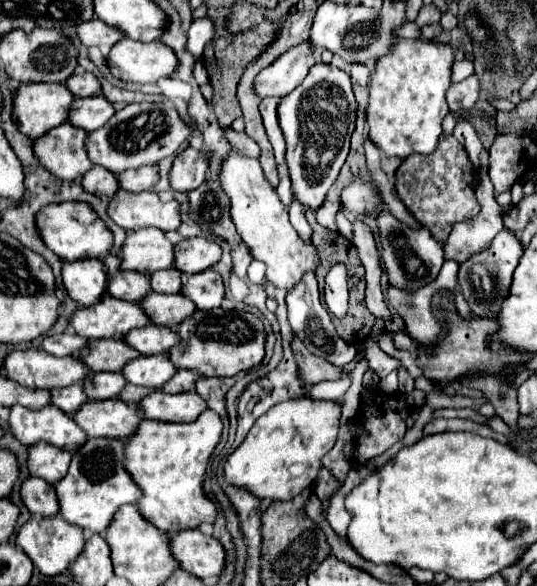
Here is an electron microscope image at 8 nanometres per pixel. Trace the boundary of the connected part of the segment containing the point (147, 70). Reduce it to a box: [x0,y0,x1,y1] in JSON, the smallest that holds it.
[107,39,179,83]

